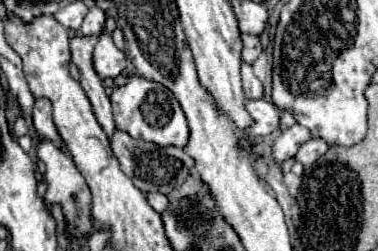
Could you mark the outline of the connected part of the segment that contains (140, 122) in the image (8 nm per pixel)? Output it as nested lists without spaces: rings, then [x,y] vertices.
[[[133,75],[127,85],[113,89],[111,105],[117,129],[123,129],[131,137],[139,137],[155,145],[173,145],[173,147],[185,147],[189,141],[189,127],[185,113],[177,97],[161,83]]]

